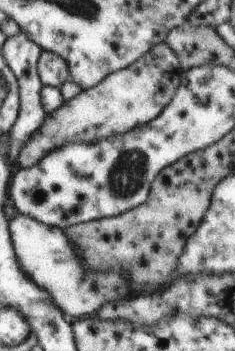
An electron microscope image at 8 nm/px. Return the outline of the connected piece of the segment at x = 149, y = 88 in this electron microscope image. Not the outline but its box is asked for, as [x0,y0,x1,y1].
[20,42,182,169]

